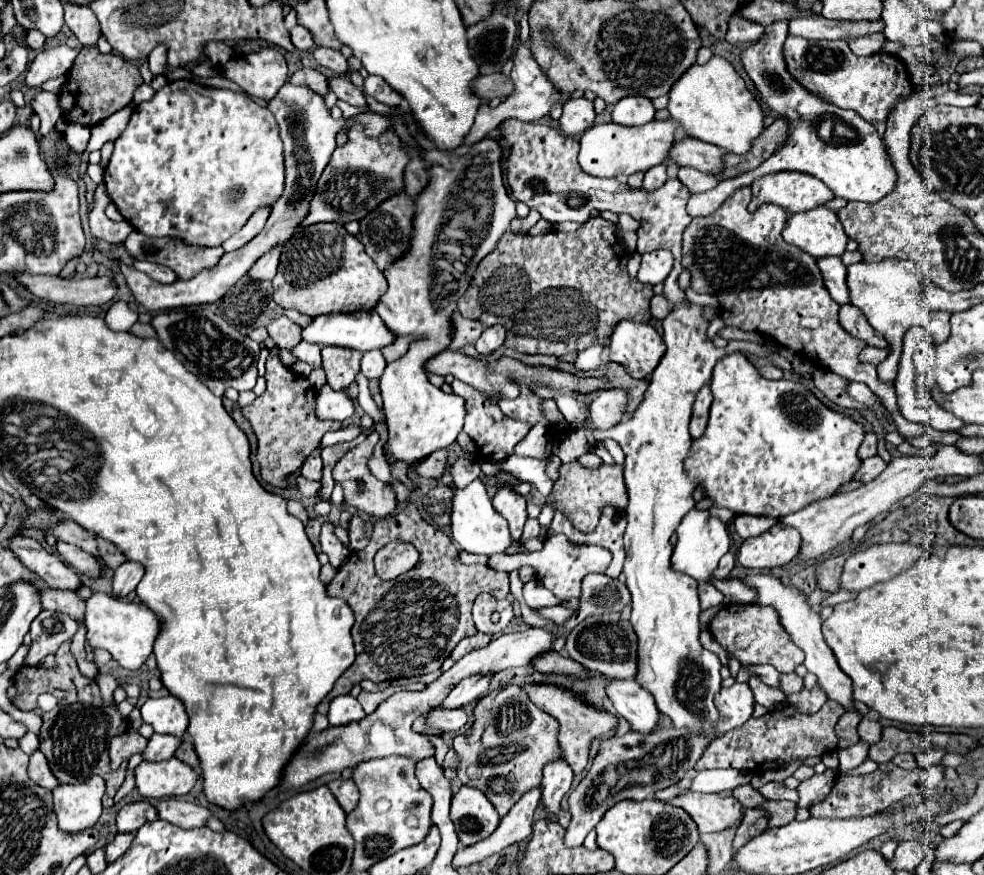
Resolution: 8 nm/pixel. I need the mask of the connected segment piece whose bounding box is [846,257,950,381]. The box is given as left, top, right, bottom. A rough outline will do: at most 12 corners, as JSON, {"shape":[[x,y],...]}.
{"shape":[[912,261],[846,267],[850,303],[886,335],[877,366],[895,381],[904,333],[920,325],[940,345],[950,313],[930,311]]}

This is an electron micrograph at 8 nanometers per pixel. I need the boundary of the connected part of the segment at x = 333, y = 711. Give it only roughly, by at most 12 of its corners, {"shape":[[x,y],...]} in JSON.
{"shape":[[348,695],[330,701],[330,725],[346,725],[366,713],[358,699]]}

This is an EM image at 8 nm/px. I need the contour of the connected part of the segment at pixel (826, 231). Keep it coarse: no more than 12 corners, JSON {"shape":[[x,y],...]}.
{"shape":[[824,205],[790,213],[782,237],[816,259],[848,243]]}

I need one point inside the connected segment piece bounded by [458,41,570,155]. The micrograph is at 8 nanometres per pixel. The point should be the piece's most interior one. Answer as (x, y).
(533, 94)

